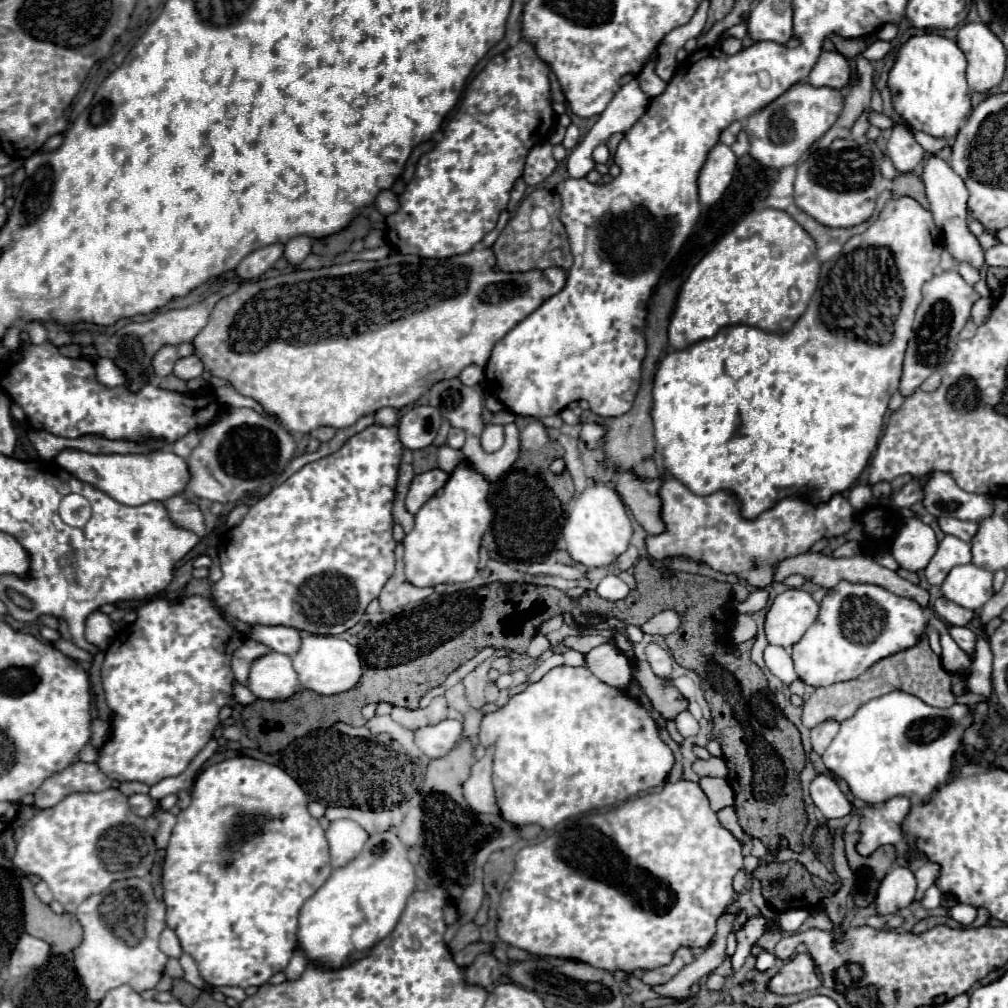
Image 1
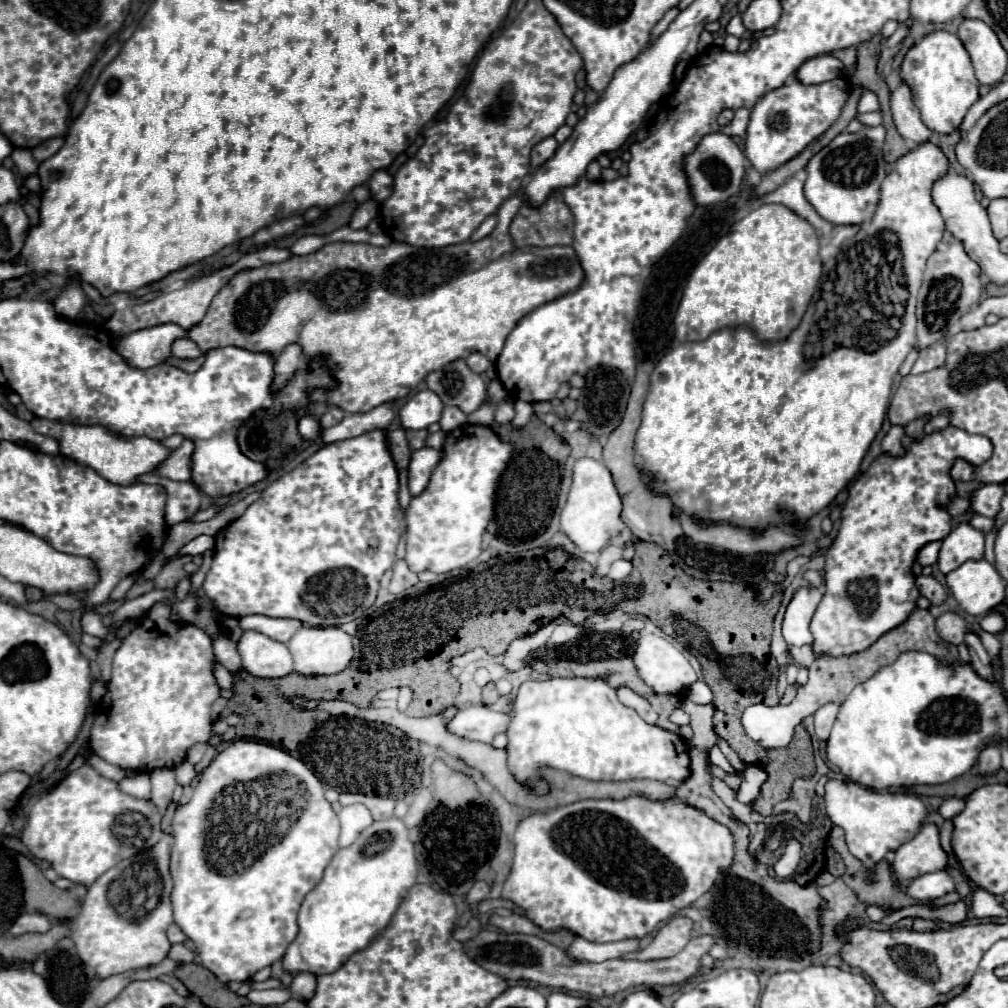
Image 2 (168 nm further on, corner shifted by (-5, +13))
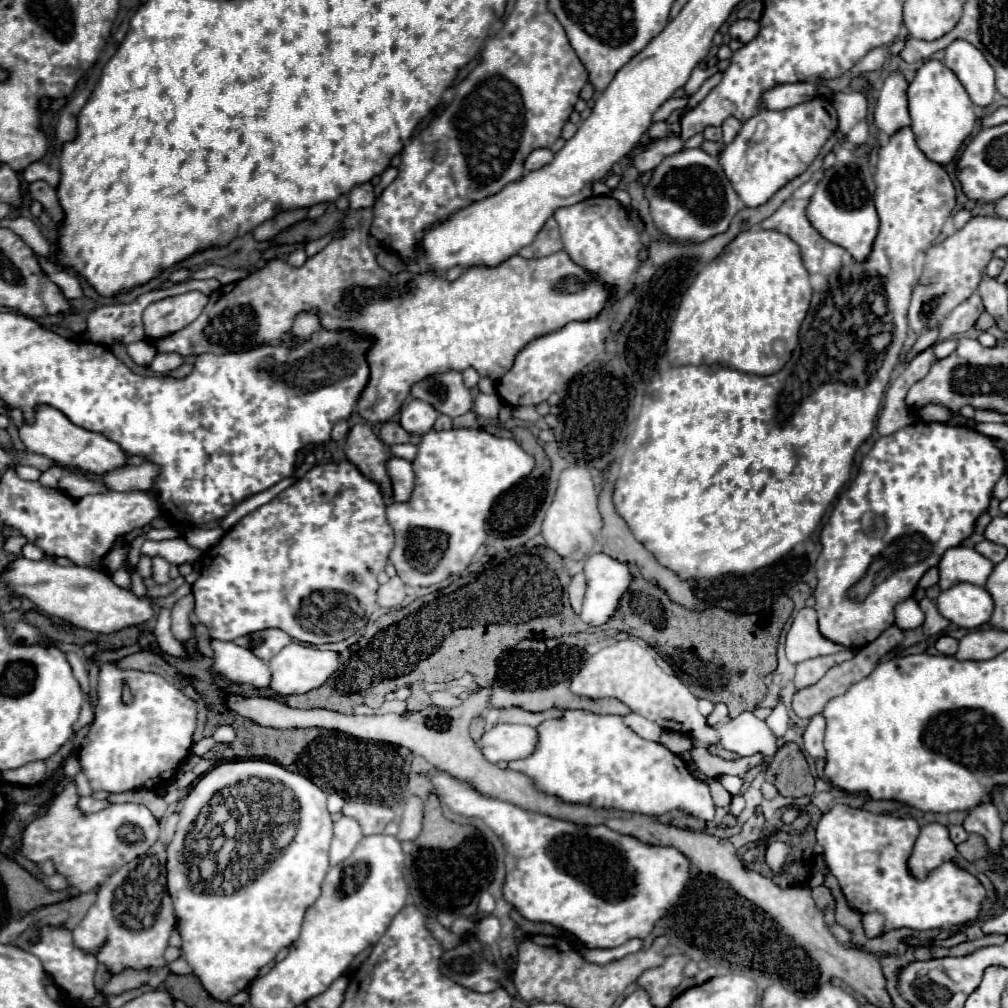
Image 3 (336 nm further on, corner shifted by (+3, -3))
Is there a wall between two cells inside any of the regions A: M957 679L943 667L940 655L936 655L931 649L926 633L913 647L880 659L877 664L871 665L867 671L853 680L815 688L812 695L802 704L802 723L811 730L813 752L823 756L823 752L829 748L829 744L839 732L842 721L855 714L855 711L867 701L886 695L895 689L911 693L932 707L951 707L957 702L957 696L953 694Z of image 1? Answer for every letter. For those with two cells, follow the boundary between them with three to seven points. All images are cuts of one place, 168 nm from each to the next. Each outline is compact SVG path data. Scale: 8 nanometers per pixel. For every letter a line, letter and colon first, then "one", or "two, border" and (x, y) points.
A: two, border (839, 724), (835, 720), (827, 719), (810, 729)

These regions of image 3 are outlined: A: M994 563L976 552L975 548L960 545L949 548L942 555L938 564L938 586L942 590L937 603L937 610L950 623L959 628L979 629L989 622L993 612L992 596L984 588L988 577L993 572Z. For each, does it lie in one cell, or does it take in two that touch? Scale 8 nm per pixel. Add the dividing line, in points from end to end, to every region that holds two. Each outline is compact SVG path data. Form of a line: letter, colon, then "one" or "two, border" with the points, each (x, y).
A: two, border (983, 587), (975, 583), (963, 581), (942, 591)

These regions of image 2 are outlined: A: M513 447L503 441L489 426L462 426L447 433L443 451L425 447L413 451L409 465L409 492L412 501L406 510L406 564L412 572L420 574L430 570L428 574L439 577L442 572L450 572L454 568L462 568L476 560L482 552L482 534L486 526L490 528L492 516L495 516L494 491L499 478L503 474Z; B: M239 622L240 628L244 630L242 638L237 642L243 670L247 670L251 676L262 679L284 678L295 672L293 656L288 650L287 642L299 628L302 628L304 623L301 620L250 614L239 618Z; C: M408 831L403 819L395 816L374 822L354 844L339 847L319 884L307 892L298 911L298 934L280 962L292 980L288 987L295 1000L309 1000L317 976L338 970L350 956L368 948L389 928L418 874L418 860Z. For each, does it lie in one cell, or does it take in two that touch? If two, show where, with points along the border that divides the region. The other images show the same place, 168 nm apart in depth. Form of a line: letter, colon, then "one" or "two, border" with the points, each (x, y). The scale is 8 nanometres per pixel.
A: two, border (443, 451), (437, 466), (431, 472), (429, 481), (423, 490), (413, 497)
B: two, border (244, 631), (259, 631), (286, 644)
C: two, border (289, 976), (298, 971), (309, 971), (316, 977)

